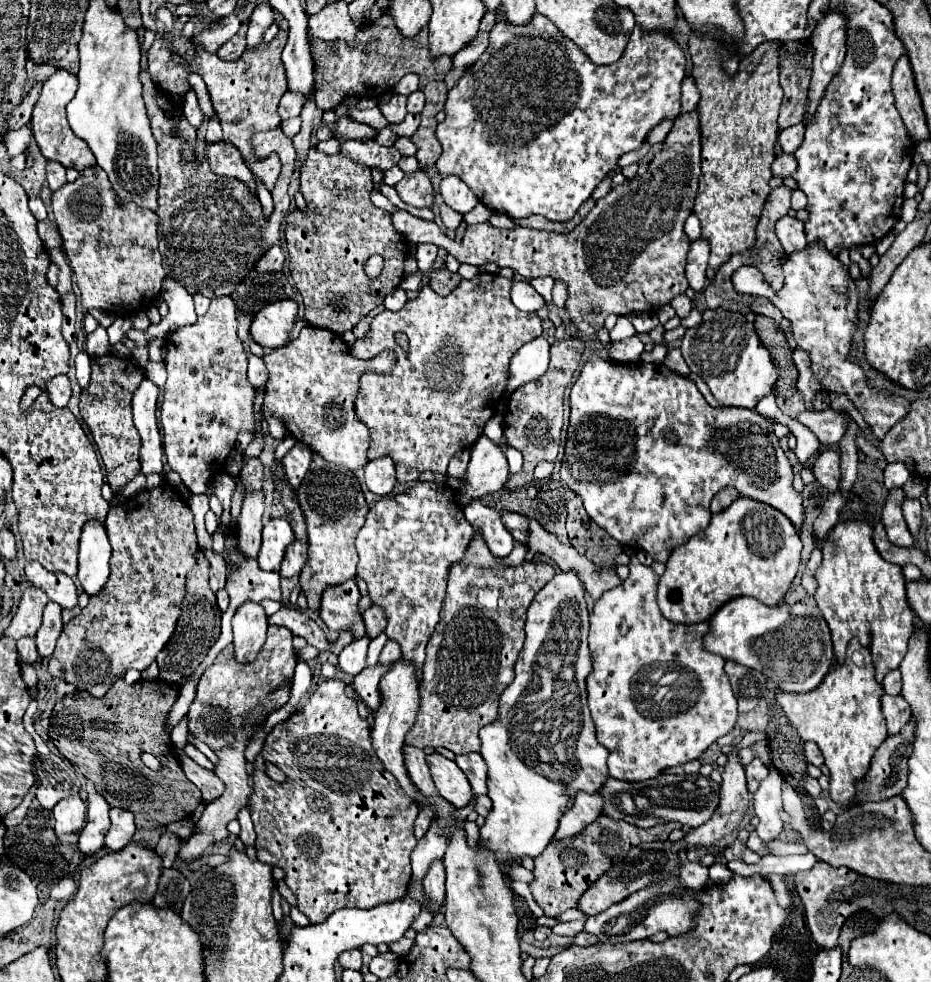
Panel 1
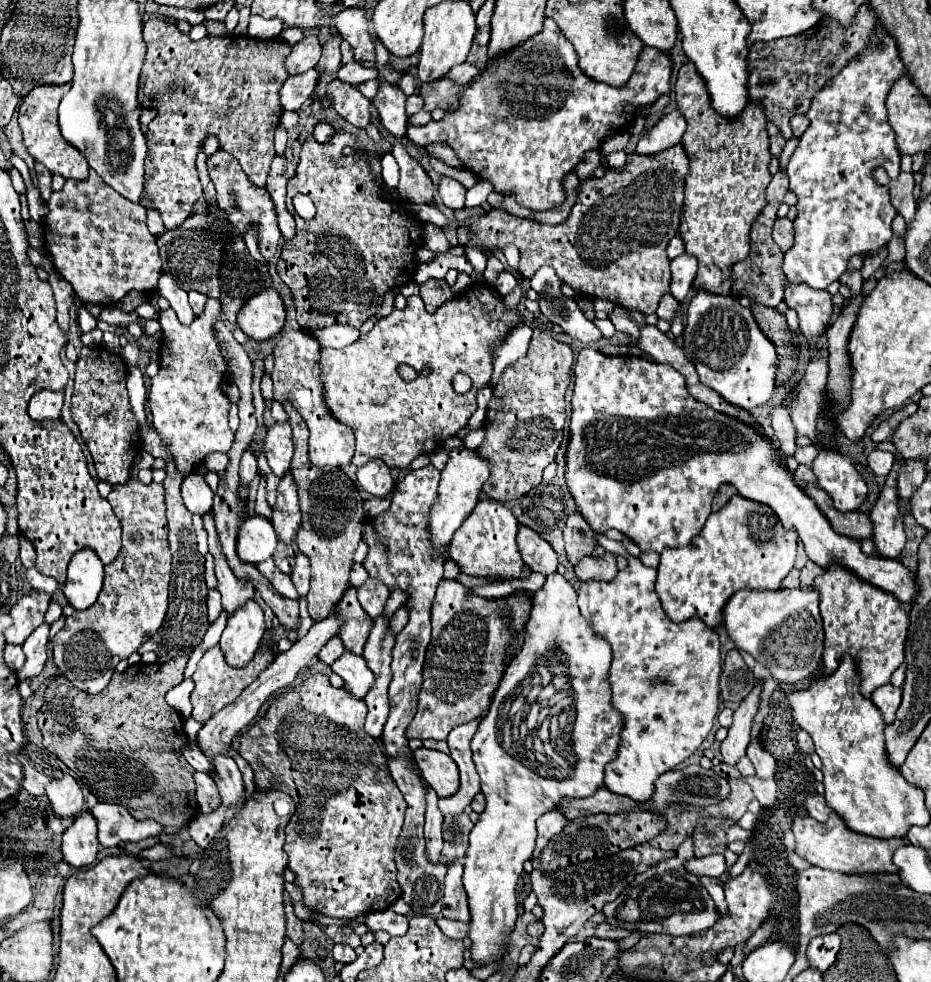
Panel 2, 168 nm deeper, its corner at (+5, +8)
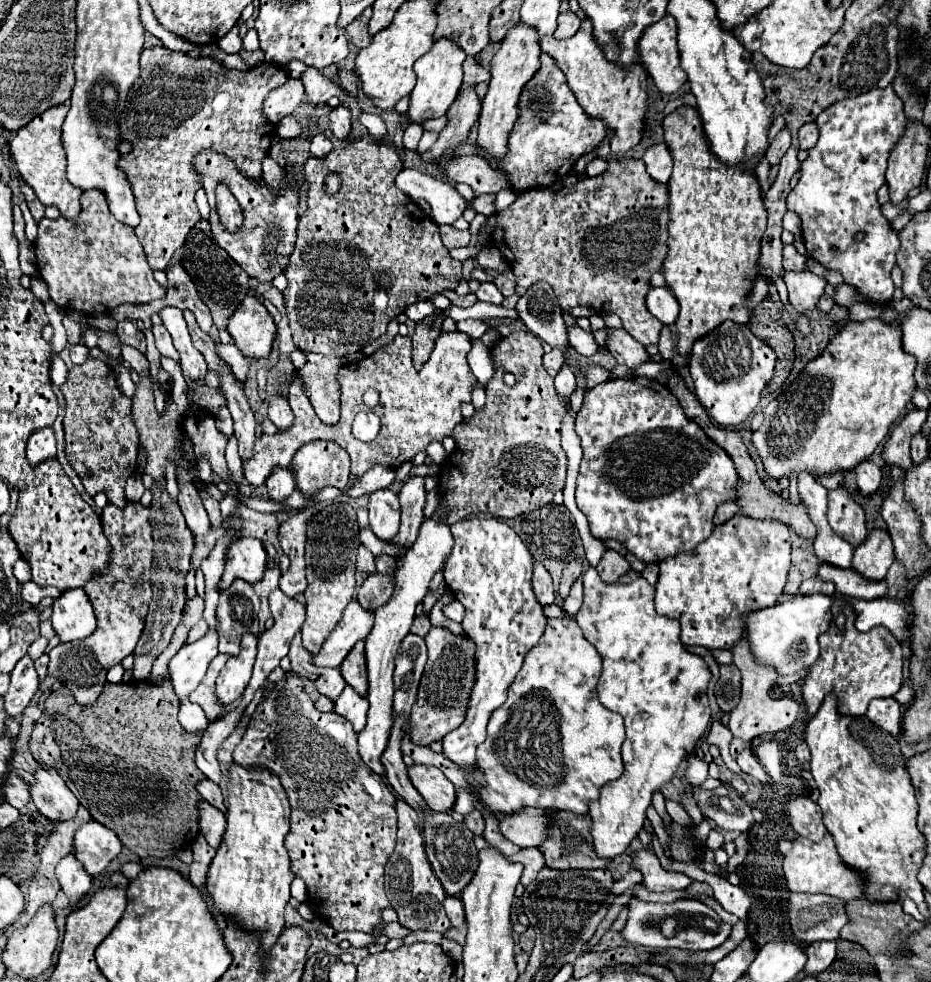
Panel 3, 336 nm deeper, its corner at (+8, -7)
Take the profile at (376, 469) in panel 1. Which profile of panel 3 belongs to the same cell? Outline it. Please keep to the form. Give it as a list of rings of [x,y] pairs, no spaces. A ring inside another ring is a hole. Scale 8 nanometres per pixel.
[[[389,489],[369,495],[369,525],[381,541],[391,541],[399,531],[399,499]]]

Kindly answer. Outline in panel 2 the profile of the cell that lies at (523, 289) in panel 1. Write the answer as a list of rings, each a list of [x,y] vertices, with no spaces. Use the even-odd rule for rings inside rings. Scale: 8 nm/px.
[[[504,270],[504,272],[496,278],[496,282],[494,282],[494,288],[496,288],[502,296],[508,296],[512,290],[516,290],[516,286],[518,286],[518,276],[512,274],[512,272],[508,272],[508,270]]]

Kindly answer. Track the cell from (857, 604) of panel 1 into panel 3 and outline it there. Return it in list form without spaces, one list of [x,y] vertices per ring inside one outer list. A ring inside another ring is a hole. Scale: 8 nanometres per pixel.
[[[845,605],[843,611],[847,613],[845,631],[839,631],[835,623],[831,623],[831,628],[819,637],[821,655],[811,665],[801,689],[801,697],[805,701],[809,717],[817,713],[827,693],[835,693],[837,711],[841,715],[859,717],[865,715],[871,699],[893,697],[901,689],[901,645],[885,627],[873,627],[867,633],[859,633],[853,625],[855,615],[851,607]]]

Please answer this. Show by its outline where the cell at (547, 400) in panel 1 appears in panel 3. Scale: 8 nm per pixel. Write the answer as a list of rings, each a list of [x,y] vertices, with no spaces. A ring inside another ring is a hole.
[[[513,331],[509,337],[499,339],[491,357],[499,363],[499,375],[487,383],[485,393],[487,401],[483,409],[475,409],[471,419],[463,419],[459,427],[455,427],[455,451],[451,457],[439,465],[437,481],[439,481],[439,507],[433,513],[435,521],[445,521],[449,525],[469,517],[471,513],[489,513],[501,519],[515,519],[521,515],[529,515],[535,509],[553,501],[553,495],[565,487],[567,475],[567,457],[561,449],[561,419],[565,413],[565,405],[559,401],[553,377],[545,371],[541,357],[543,347],[541,341],[527,331]],[[505,373],[515,375],[515,385],[509,387],[503,381]]]

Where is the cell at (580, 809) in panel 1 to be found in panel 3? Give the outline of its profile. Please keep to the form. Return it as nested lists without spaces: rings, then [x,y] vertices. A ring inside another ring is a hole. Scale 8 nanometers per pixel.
[[[529,847],[529,849],[521,849],[519,853],[515,853],[511,857],[511,863],[521,863],[525,867],[521,875],[521,885],[527,887],[537,877],[537,873],[543,869],[545,859],[537,847]]]

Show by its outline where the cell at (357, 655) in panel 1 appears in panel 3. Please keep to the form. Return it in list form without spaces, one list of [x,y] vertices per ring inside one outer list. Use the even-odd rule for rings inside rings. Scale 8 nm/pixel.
[[[349,685],[341,693],[341,697],[335,701],[335,713],[341,715],[341,717],[345,717],[347,721],[351,721],[355,733],[361,733],[365,729],[367,709],[369,709],[367,699],[359,697]]]

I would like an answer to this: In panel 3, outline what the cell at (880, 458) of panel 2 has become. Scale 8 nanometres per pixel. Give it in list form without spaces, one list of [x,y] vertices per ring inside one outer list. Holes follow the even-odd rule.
[[[863,461],[859,463],[855,469],[855,481],[857,481],[857,487],[863,495],[871,495],[879,489],[879,483],[881,483],[881,469],[871,463],[871,461]]]

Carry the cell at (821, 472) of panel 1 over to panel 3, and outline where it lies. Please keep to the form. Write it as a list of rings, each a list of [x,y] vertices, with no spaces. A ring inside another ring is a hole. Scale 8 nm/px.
[[[847,489],[829,491],[827,519],[831,529],[841,535],[853,547],[859,547],[867,539],[867,525],[863,509],[849,497]]]

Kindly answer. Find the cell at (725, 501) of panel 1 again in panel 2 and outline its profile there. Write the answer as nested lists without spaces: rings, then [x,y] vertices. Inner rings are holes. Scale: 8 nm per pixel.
[[[722,486],[722,488],[718,488],[718,492],[716,492],[716,496],[714,496],[714,500],[712,500],[712,512],[716,512],[716,510],[720,510],[732,496],[736,494],[736,488],[734,486]]]

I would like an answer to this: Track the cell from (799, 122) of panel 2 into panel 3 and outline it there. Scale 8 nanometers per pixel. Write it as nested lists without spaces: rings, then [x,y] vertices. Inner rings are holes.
[[[807,123],[799,129],[799,143],[801,143],[801,149],[811,149],[815,147],[817,143],[817,137],[819,137],[819,129],[815,123]]]

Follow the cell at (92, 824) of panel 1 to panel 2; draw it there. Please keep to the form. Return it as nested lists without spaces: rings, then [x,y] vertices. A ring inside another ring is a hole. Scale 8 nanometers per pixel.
[[[90,810],[82,812],[74,824],[64,832],[62,838],[62,856],[74,868],[92,866],[98,856],[98,826]]]

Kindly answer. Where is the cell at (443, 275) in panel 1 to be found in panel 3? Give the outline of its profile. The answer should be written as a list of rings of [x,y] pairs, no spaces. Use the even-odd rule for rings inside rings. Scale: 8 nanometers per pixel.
[[[443,313],[439,317],[425,317],[423,321],[417,323],[415,335],[411,337],[411,341],[413,341],[411,359],[413,359],[413,365],[417,371],[419,371],[419,367],[423,367],[423,363],[429,359],[429,355],[435,347],[435,339],[441,333],[441,319],[443,319]]]

